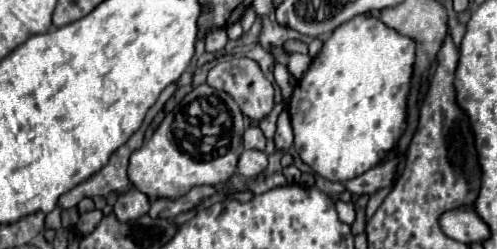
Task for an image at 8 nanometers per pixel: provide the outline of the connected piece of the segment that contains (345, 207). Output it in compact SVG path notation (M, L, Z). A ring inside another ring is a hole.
M337 200L337 212L339 212L341 222L345 222L345 224L353 224L353 220L355 220L355 210L353 210L353 204L351 204L351 202Z

